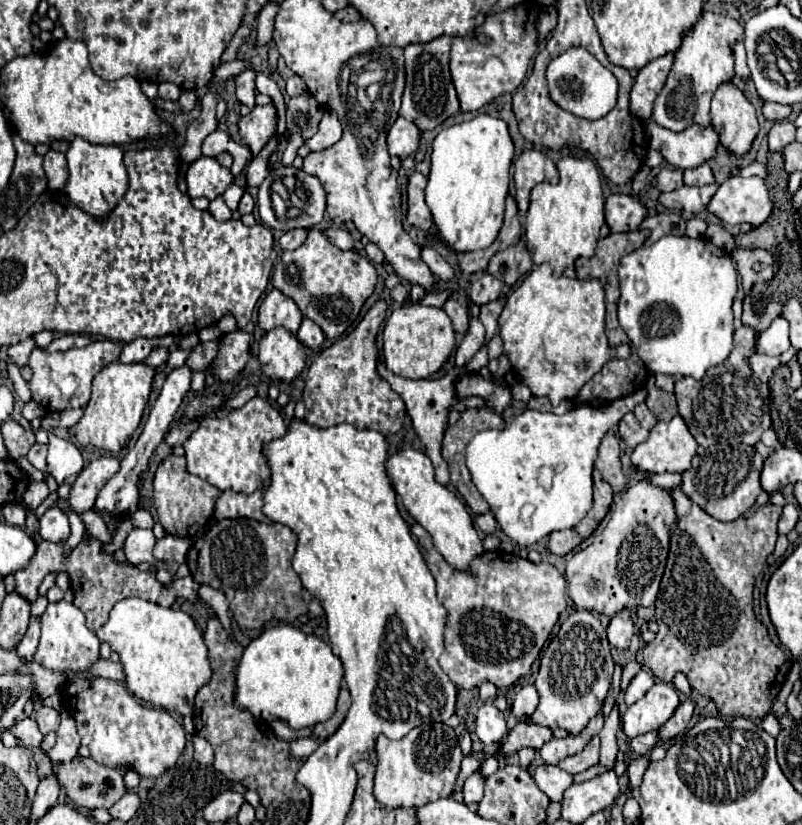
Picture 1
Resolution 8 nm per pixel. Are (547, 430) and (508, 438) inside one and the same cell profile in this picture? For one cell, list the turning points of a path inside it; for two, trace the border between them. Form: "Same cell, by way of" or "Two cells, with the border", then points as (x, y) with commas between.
Same cell, by way of (527, 436)

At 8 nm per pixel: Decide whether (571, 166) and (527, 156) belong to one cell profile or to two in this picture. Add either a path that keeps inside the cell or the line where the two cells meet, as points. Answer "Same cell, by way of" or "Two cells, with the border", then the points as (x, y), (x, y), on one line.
Two cells, with the border (524, 217), (529, 208), (531, 189), (534, 189), (535, 185), (538, 184), (554, 184), (558, 182), (559, 174), (556, 165)

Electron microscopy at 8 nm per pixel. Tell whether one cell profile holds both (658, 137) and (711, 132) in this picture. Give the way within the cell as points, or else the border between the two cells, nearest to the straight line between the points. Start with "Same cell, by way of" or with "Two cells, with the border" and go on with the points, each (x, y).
Same cell, by way of (709, 138)

